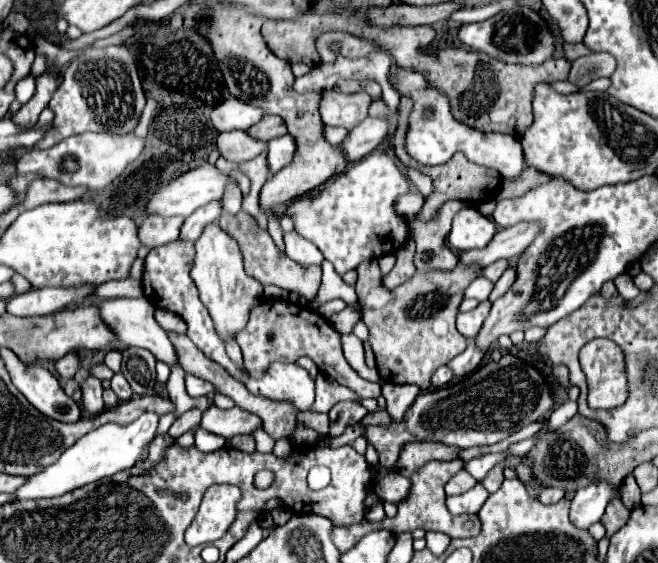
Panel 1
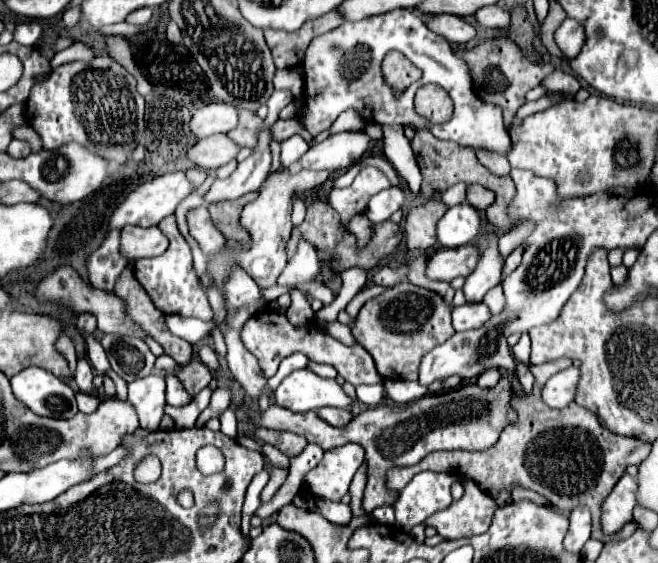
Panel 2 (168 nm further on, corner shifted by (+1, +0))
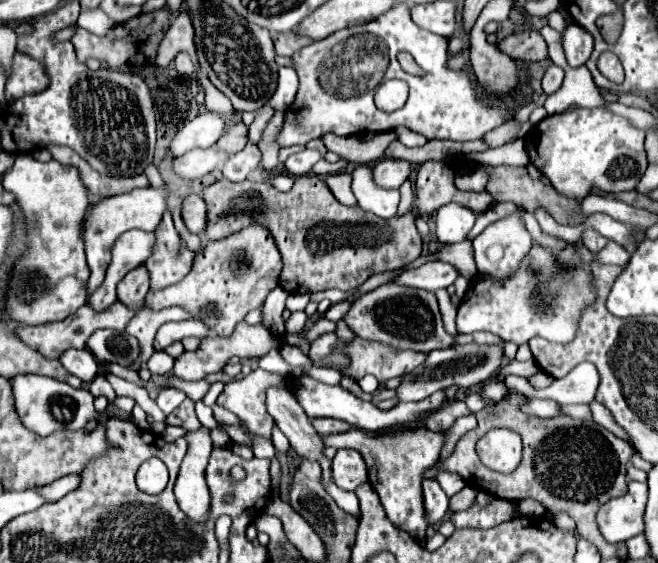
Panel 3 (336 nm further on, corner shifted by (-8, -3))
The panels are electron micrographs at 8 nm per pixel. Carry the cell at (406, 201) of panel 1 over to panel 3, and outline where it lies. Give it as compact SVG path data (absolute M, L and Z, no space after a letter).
M356 165L352 169L352 193L358 199L358 207L370 211L382 219L390 219L398 211L398 189L376 187L370 165Z

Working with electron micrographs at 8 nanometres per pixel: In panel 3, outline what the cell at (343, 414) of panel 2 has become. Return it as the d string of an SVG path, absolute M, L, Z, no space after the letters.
M312 419L312 427L316 427L316 431L320 435L332 435L332 433L344 433L350 429L348 423L336 421L336 419Z

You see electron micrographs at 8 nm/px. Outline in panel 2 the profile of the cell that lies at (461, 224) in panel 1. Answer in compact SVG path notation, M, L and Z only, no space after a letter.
M471 204L451 206L437 224L437 240L443 248L459 248L473 242L481 232L481 216Z

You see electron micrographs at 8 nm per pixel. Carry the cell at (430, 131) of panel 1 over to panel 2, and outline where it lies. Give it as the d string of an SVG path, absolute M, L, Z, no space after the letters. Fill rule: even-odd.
M391 10L387 14L371 16L359 22L345 22L339 28L317 36L315 40L311 40L305 52L303 68L305 106L309 110L305 126L311 134L327 130L347 108L357 110L367 122L373 120L377 124L415 124L419 128L423 126L423 120L413 110L413 96L419 86L431 82L439 84L455 104L455 112L449 122L429 126L435 138L451 140L471 150L485 148L487 152L499 156L507 156L511 150L511 140L501 118L501 108L477 100L477 96L471 90L471 76L467 64L453 54L449 42L443 36L427 28L423 18L415 10ZM331 46L337 46L337 50L333 50ZM389 50L401 52L419 70L423 70L423 78L411 84L399 100L393 96L391 88L385 84L381 74L381 62Z

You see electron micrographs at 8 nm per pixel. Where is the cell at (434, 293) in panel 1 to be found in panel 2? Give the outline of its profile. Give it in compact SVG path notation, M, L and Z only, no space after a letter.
M399 282L359 310L353 334L355 340L375 358L377 372L385 380L417 380L423 356L431 352L431 348L449 340L455 330L451 326L451 308L443 296L413 286L411 282Z

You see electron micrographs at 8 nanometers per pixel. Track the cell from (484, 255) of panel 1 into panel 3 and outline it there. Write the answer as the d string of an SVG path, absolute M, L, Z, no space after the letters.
M436 261L436 263L424 263L422 267L416 267L416 269L402 269L402 273L398 273L392 279L392 283L424 289L424 291L436 291L452 285L456 277L458 277L458 271L452 265Z

